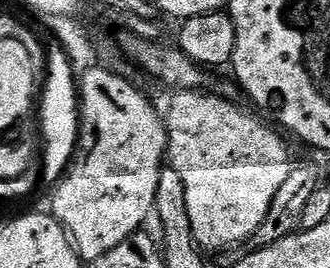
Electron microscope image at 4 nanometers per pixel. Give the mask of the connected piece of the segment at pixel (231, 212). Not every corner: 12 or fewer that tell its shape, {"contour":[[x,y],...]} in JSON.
{"contour":[[181,90],[168,163],[202,249],[244,245],[291,167],[240,103]]}

